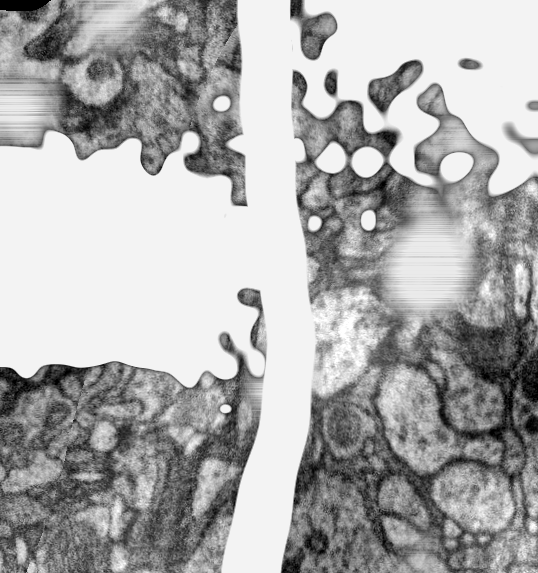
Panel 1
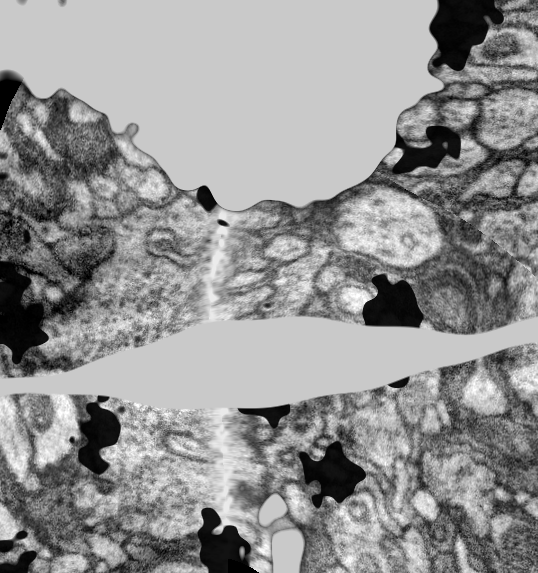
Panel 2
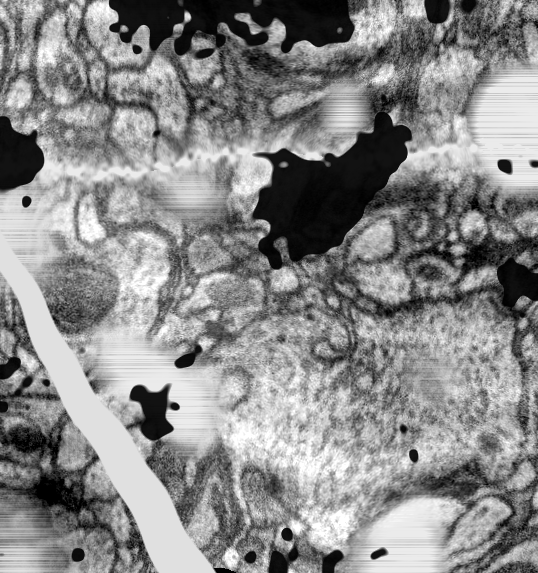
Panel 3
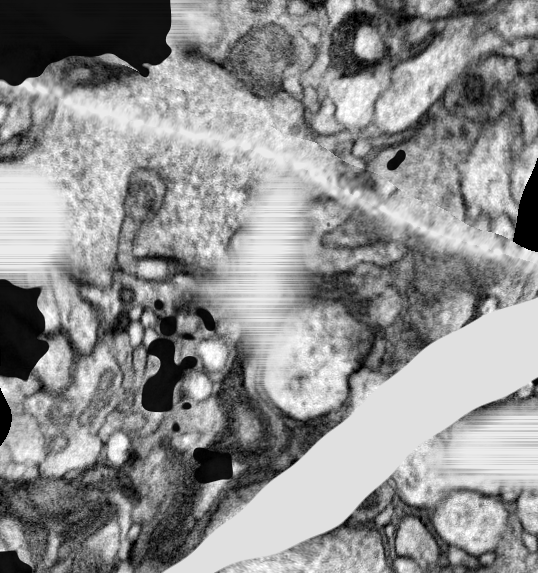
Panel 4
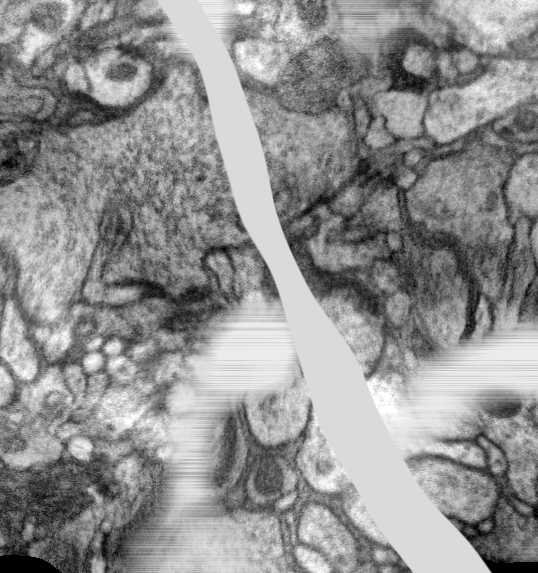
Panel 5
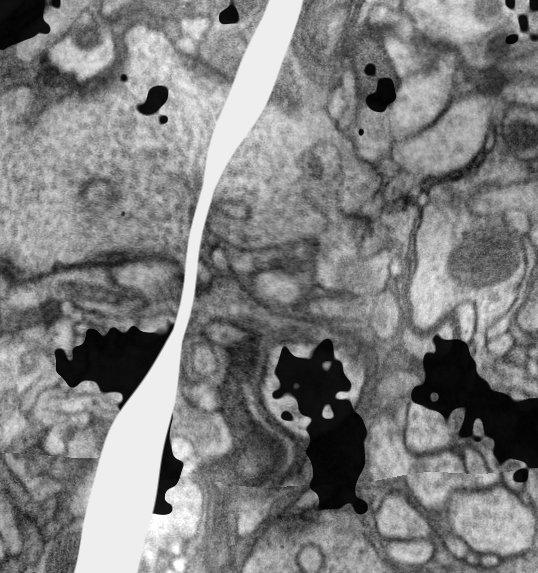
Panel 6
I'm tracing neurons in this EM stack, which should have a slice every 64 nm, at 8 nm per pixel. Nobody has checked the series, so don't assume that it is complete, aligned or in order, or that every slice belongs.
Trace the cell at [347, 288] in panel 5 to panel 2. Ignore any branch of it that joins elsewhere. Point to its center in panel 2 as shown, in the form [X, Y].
[383, 221]

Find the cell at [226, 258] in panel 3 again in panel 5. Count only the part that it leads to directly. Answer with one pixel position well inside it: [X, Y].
[397, 310]

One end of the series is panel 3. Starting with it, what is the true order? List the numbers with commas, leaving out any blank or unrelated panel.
3, 6, 2, 1, 4, 5

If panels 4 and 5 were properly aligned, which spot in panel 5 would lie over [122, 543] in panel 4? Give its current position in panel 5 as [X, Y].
[97, 532]

